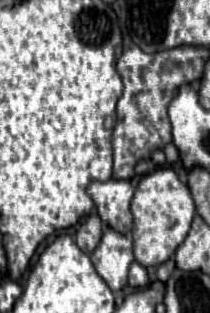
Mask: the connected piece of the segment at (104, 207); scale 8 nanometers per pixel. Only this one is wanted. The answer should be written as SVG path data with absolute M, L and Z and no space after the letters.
M107 180L107 182L91 182L87 192L91 194L101 220L119 230L125 236L131 236L133 216L129 210L133 198L133 186L129 180Z

